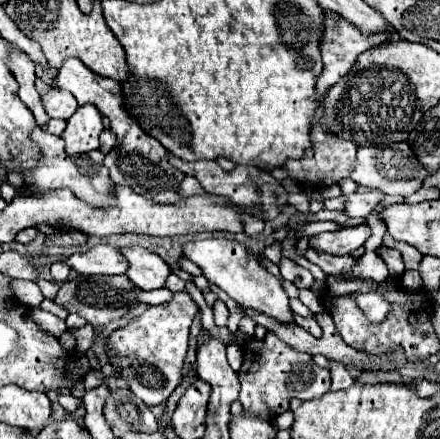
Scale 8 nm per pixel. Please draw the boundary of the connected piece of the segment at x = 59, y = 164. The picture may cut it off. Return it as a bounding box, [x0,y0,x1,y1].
[31,127,115,207]

